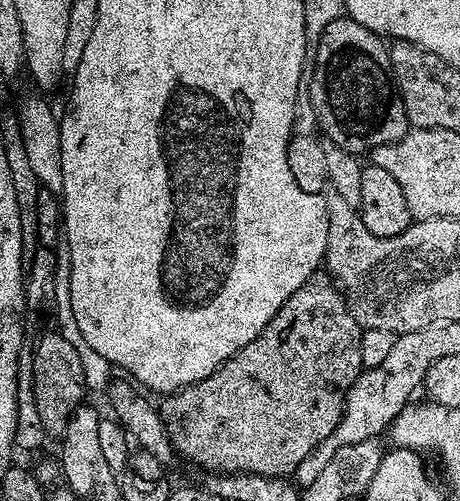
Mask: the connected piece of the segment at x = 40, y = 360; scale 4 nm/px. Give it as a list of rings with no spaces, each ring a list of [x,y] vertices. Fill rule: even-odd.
[[[57,333],[42,336],[36,343],[36,352],[32,355],[30,389],[38,405],[38,417],[42,417],[42,425],[49,436],[60,437],[64,434],[72,412],[81,402],[80,391],[82,392],[83,387],[82,362],[79,360],[78,350],[66,341],[66,337]]]

